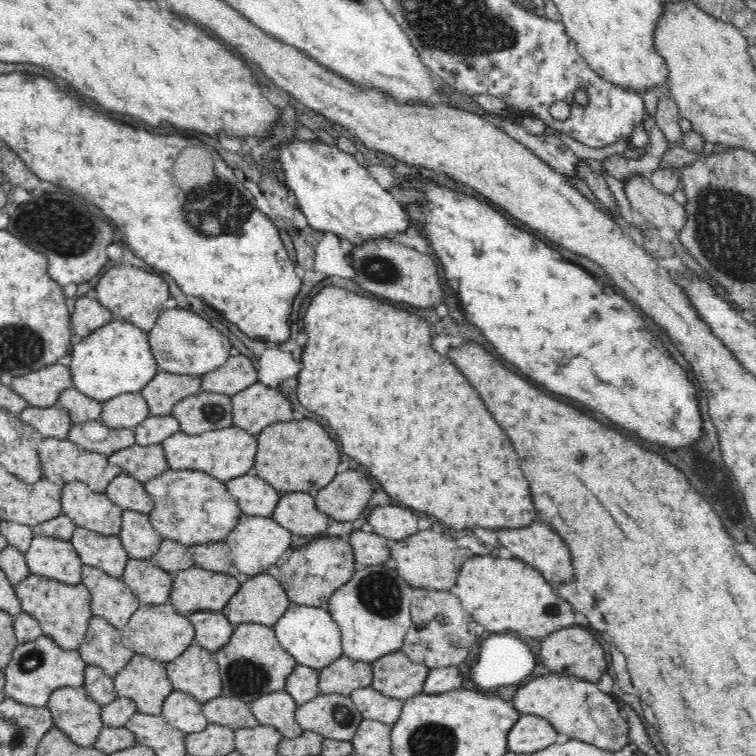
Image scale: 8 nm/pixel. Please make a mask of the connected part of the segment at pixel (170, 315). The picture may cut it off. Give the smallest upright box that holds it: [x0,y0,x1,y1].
[146,309,232,377]

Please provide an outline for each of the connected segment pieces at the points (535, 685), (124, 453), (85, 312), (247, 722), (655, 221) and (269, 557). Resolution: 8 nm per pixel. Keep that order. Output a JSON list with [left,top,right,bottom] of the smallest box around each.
[[514,676,629,752],[108,444,169,483],[71,295,114,336],[201,696,260,730],[624,175,687,230],[224,515,293,576]]

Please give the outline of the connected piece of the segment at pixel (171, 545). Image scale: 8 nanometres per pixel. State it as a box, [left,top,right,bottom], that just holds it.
[150,539,194,575]

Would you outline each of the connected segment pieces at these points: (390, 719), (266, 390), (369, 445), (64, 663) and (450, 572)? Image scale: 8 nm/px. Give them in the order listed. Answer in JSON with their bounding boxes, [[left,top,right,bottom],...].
[[350,687,404,726],[231,382,292,437],[297,286,536,528],[3,634,86,708],[388,529,464,591]]

